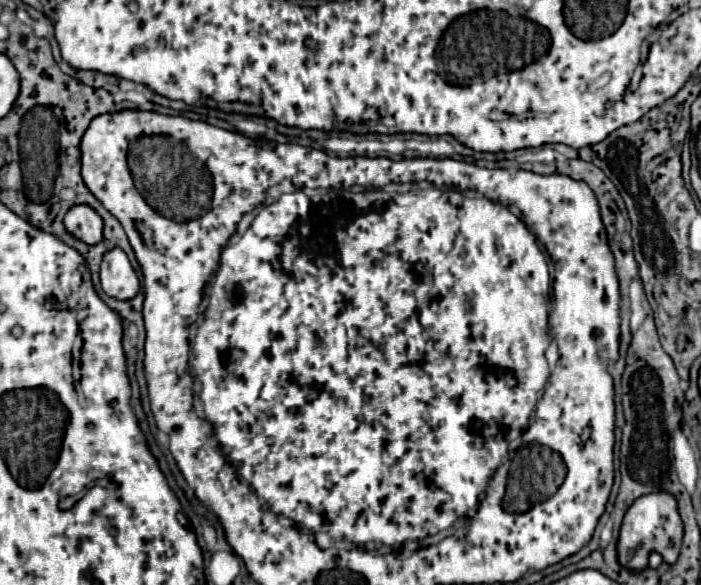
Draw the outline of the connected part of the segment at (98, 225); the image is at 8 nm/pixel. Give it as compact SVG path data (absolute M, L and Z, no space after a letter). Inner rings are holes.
M76 204L66 212L64 218L66 230L76 236L78 240L86 244L98 244L102 240L102 226L104 220L100 220L100 214L90 208L88 204Z

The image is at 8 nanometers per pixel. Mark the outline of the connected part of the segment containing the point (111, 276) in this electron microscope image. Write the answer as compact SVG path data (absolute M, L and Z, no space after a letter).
M112 248L112 252L104 254L100 266L100 282L102 290L118 300L130 300L140 290L138 276L122 248Z

